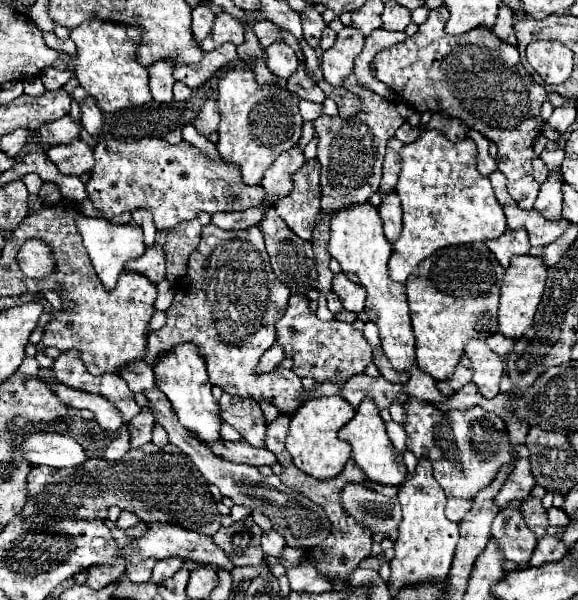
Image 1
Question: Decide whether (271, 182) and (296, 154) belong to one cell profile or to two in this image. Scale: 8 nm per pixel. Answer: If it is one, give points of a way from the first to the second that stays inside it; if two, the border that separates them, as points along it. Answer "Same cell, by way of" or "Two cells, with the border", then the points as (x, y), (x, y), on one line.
Same cell, by way of (285, 169)

